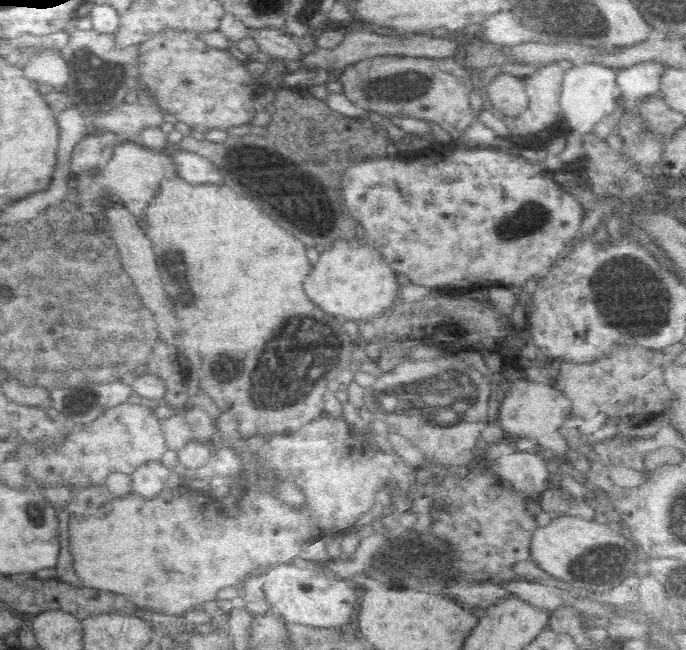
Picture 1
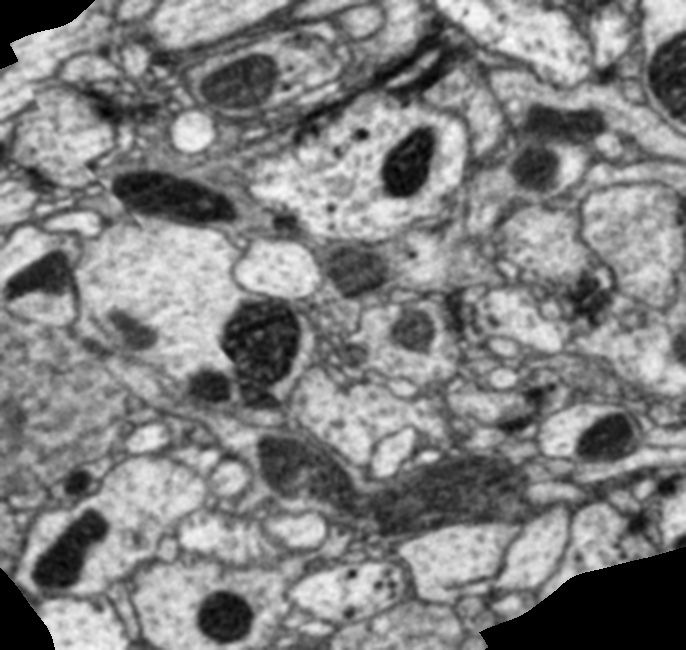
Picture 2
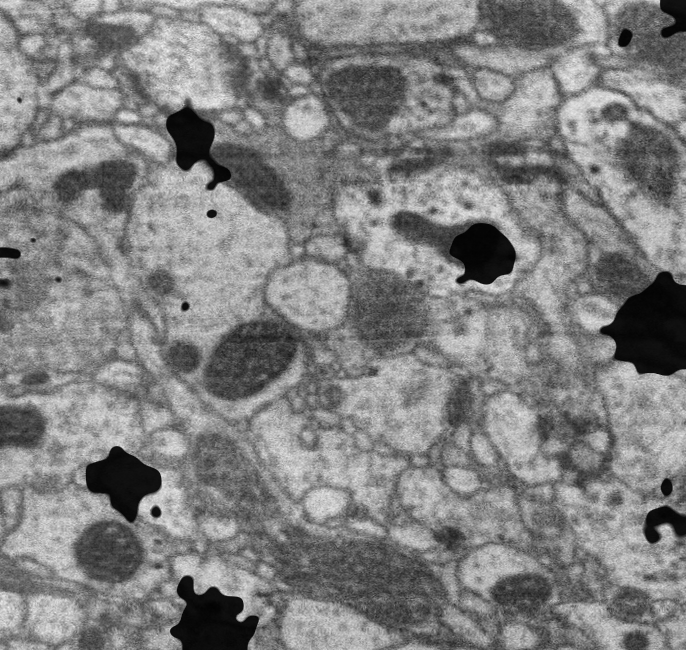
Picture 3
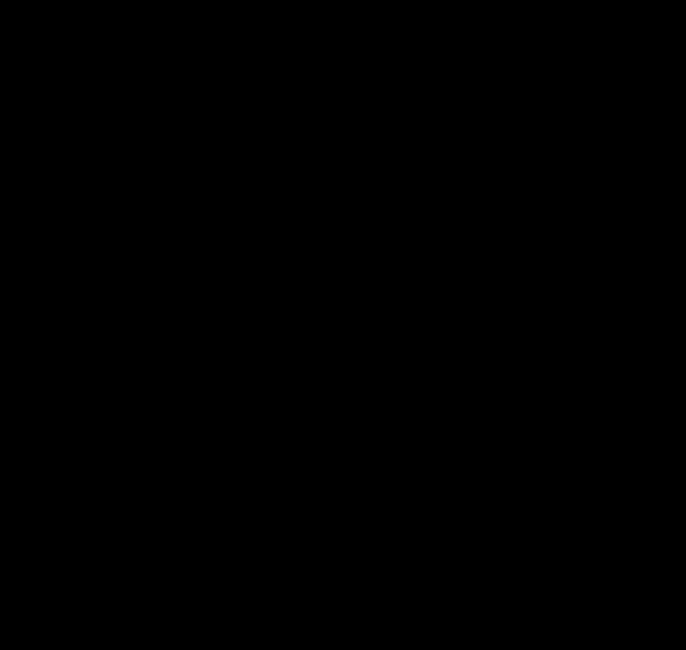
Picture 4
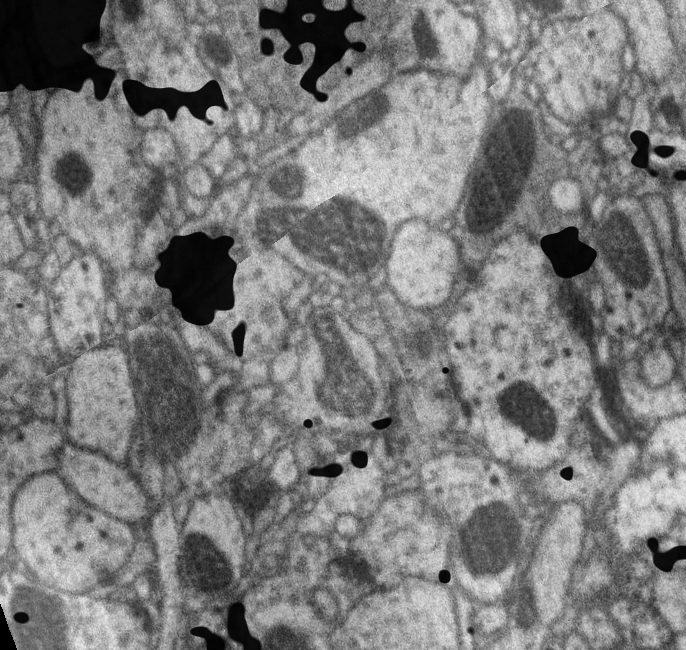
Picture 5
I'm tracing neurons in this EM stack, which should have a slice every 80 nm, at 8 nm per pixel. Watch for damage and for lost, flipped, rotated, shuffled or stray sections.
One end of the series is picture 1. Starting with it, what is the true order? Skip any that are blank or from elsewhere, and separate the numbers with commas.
1, 5, 2, 3

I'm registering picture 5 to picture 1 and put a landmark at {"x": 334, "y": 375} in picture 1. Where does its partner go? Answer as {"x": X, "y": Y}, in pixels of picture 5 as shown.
{"x": 338, "y": 276}

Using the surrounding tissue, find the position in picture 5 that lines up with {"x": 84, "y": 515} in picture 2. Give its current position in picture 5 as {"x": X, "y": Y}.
{"x": 181, "y": 43}

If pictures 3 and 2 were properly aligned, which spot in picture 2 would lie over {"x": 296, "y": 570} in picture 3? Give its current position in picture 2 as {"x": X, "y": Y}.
{"x": 389, "y": 525}

